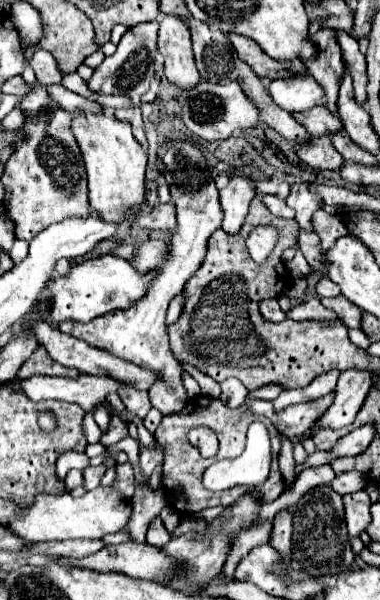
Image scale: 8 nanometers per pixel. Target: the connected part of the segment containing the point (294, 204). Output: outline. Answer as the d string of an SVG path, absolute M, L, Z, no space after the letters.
M293 184L291 186L291 194L287 196L287 206L291 206L297 216L297 224L305 230L311 230L311 216L315 210L321 208L321 198L309 190L307 184Z

